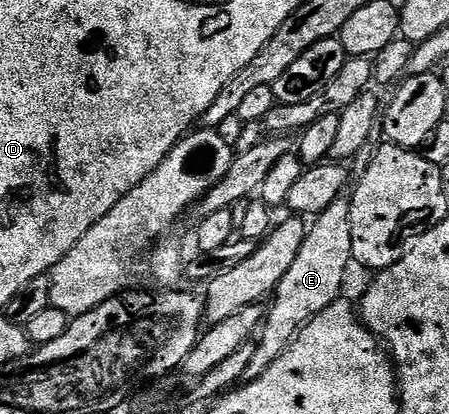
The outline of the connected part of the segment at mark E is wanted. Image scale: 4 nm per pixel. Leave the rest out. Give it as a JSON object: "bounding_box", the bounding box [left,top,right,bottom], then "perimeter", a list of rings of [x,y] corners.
{"bounding_box":[245,198,352,381],"perimeter":[[[343,198],[332,202],[328,210],[313,217],[306,229],[304,246],[300,254],[292,261],[288,274],[278,283],[272,293],[274,305],[268,308],[256,336],[252,362],[248,362],[245,374],[247,381],[260,378],[276,358],[280,358],[290,349],[290,343],[299,332],[316,318],[328,306],[332,306],[343,295],[342,283],[346,280],[346,271],[352,268],[352,222],[350,221],[350,202]]]}

